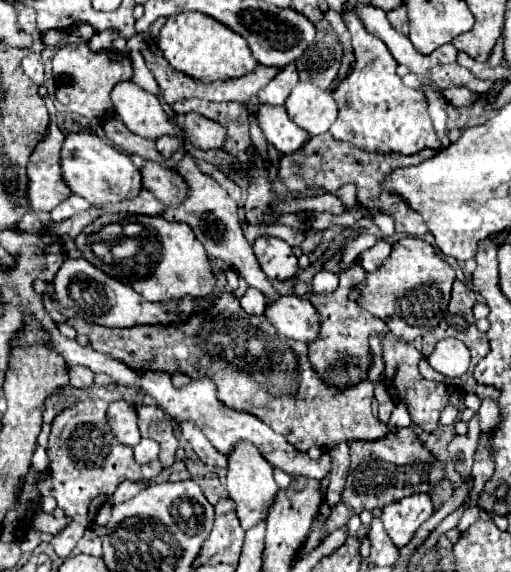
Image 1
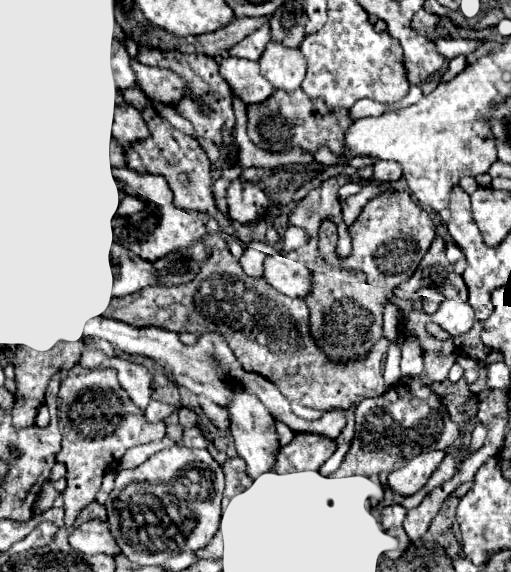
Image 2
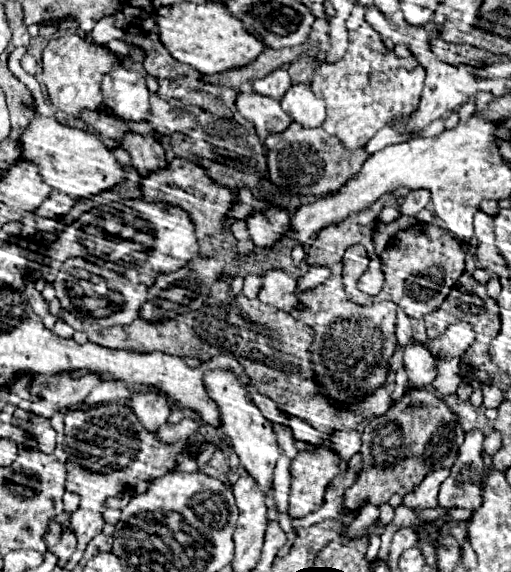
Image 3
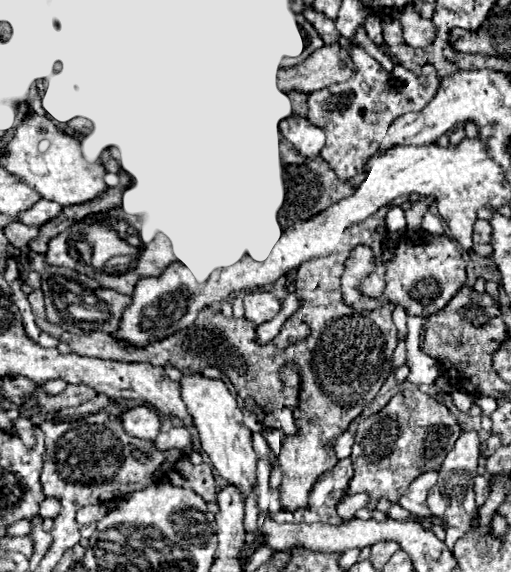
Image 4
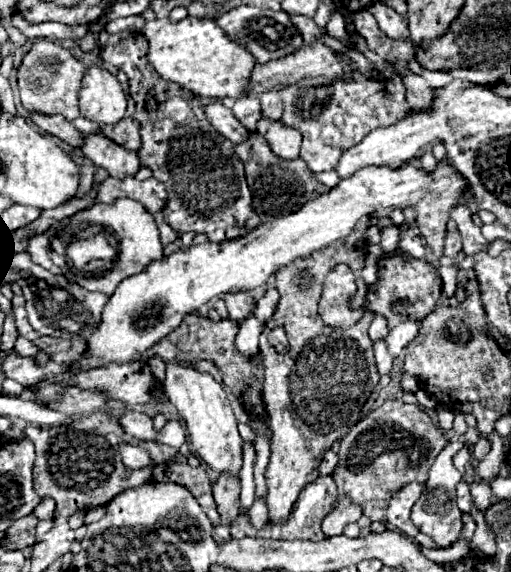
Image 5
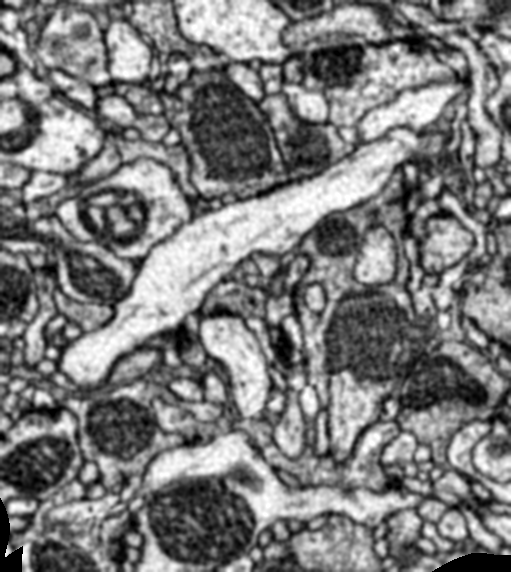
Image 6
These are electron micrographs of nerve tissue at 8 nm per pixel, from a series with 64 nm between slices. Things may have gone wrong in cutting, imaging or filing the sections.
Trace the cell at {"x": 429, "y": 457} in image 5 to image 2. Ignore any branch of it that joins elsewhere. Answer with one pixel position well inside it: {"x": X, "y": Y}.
{"x": 389, "y": 431}

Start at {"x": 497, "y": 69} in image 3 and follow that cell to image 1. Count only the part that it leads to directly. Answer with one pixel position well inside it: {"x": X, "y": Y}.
{"x": 459, "y": 97}

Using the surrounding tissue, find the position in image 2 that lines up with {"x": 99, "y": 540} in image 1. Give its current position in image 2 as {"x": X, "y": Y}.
{"x": 108, "y": 507}

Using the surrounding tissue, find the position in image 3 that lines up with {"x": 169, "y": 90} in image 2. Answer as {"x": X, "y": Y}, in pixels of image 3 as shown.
{"x": 193, "y": 128}

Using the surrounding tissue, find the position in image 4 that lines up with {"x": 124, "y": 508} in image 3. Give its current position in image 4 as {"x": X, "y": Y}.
{"x": 101, "y": 520}

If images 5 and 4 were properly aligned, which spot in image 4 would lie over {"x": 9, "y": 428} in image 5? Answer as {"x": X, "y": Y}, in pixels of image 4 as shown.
{"x": 20, "y": 420}

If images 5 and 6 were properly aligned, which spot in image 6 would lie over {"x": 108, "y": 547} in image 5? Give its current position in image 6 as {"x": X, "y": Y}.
{"x": 171, "y": 502}

